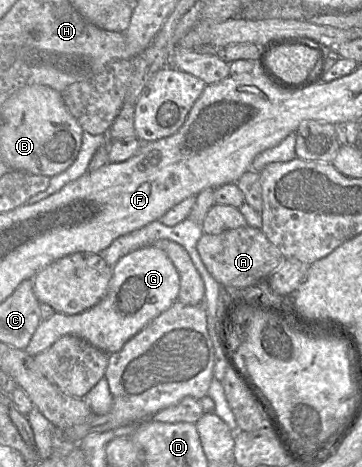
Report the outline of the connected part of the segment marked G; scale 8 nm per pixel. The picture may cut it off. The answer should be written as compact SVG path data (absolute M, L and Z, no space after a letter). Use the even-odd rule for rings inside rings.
M146 246L123 256L112 268L106 296L95 306L78 314L55 313L42 320L25 351L31 355L45 351L64 335L74 335L107 354L123 346L178 299L180 277L168 255L160 248Z

